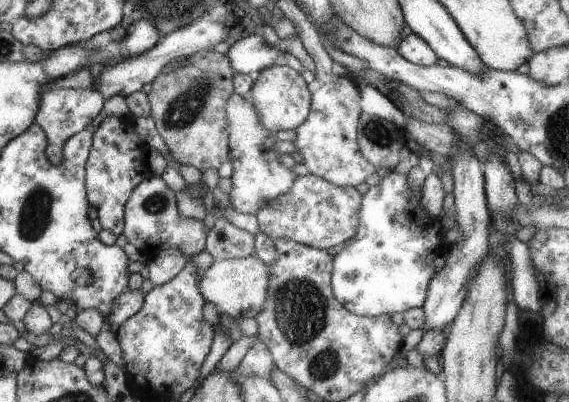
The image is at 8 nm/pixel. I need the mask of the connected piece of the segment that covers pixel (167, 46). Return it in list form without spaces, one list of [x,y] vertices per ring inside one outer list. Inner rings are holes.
[[[207,17],[197,19],[190,25],[185,25],[165,35],[147,52],[131,58],[124,58],[115,65],[102,68],[100,75],[97,78],[93,77],[92,88],[102,93],[105,100],[115,95],[129,96],[131,93],[142,89],[145,83],[151,83],[166,64],[175,59],[188,59],[193,53],[207,50],[217,43],[226,40],[229,28],[232,25],[233,21],[228,21],[227,24],[222,25],[222,23],[213,22]]]

